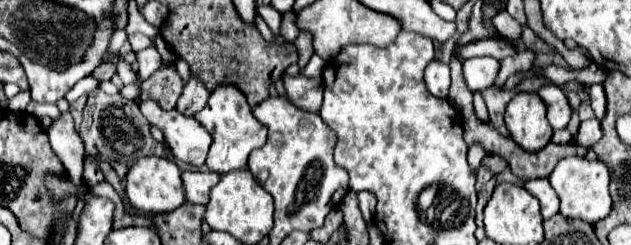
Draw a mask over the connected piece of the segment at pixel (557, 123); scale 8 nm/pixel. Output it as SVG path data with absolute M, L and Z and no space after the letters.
M545 84L537 90L537 94L543 98L543 102L547 106L547 120L553 126L553 130L565 128L573 114L565 92L555 84Z

